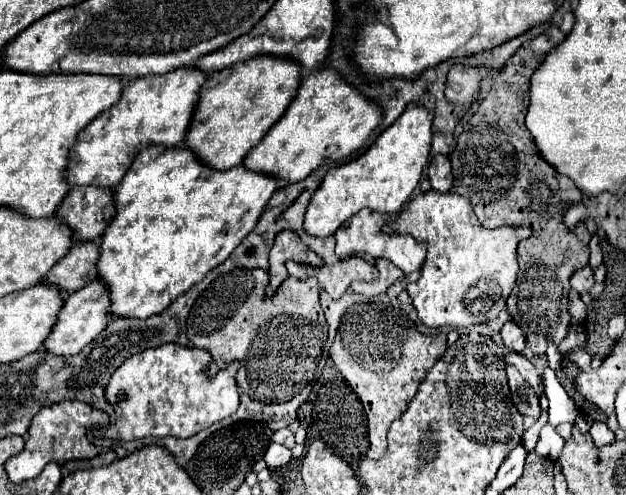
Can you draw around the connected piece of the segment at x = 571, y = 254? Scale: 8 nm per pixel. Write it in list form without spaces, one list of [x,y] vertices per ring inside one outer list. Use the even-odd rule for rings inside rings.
[[[547,27],[541,35],[517,49],[495,77],[491,91],[479,103],[477,113],[465,125],[459,143],[451,153],[453,191],[471,199],[473,213],[483,227],[521,227],[523,223],[529,223],[533,229],[533,235],[519,245],[519,275],[507,299],[507,311],[525,331],[527,345],[537,357],[545,357],[549,343],[557,343],[555,339],[569,335],[569,279],[573,271],[579,271],[589,263],[587,243],[591,239],[585,229],[571,231],[563,221],[565,211],[583,199],[581,191],[573,187],[571,179],[559,177],[555,169],[537,155],[537,147],[525,127],[529,79],[547,51],[563,39],[565,35],[559,27]]]

